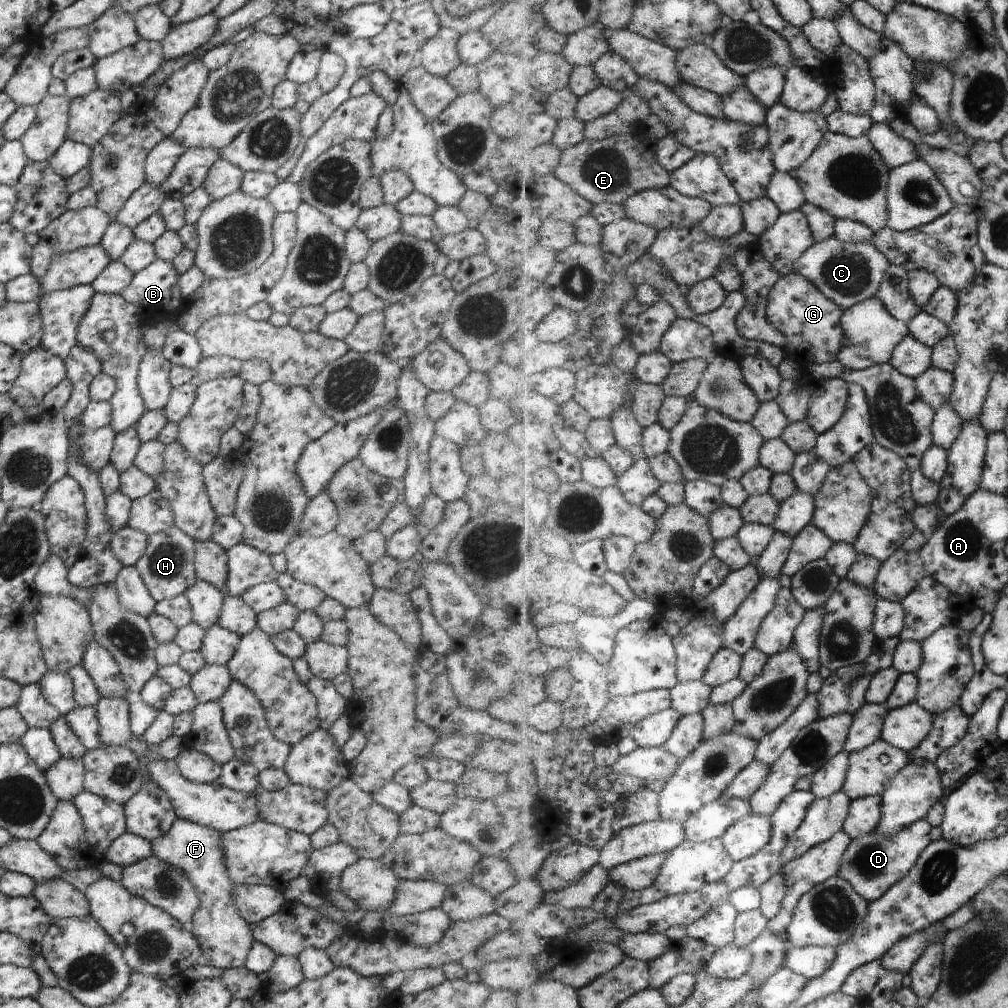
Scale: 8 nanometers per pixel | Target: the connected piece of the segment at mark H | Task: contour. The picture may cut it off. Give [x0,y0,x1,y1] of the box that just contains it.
[135,525,195,602]

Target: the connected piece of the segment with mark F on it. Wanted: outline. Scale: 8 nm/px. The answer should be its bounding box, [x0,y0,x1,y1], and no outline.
[151,819,253,970]

